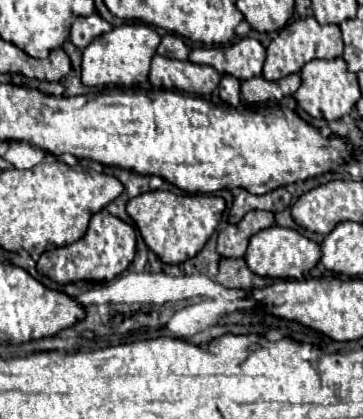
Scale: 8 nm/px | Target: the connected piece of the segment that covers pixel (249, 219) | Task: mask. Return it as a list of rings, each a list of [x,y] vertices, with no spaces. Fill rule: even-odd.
[[[264,210],[248,212],[238,224],[230,224],[218,234],[218,254],[224,258],[242,258],[250,238],[274,224],[274,214]]]

